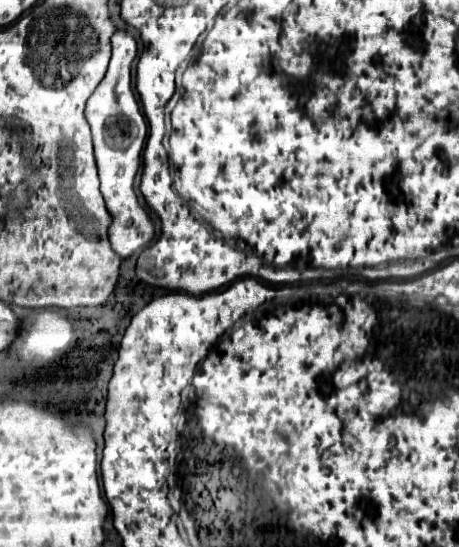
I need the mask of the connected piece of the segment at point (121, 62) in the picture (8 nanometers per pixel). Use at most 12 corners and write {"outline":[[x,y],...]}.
{"outline":[[112,36],[86,102],[100,192],[120,258],[154,238],[134,192],[146,120],[130,82],[138,46]]}

